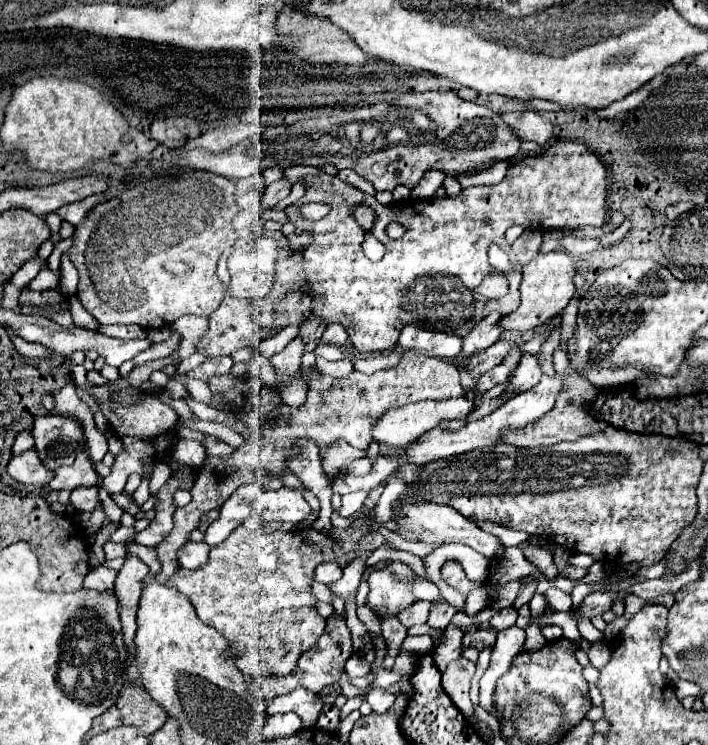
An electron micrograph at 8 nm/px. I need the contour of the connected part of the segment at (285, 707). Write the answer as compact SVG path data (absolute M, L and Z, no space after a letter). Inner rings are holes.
M295 689L295 691L287 693L287 695L279 695L277 699L273 699L269 703L267 713L275 715L275 713L293 711L293 713L297 713L301 717L305 727L311 727L311 725L315 725L321 707L323 707L323 701L321 701L319 695L307 693L305 689Z

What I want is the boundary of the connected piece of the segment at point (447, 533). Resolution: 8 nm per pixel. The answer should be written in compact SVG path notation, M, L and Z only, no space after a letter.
M403 499L403 517L397 517L397 533L409 541L425 541L431 544L450 544L463 543L473 547L475 551L479 551L481 555L489 557L489 559L499 559L505 553L505 545L501 543L499 537L485 533L479 525L475 525L473 521L465 519L459 511L451 509L449 505L437 505L437 503L411 503L409 499Z

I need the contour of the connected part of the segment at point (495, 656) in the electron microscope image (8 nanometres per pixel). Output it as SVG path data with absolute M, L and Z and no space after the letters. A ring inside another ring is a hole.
M511 627L497 633L497 641L493 647L491 663L481 679L481 691L479 691L479 703L483 709L487 709L491 715L497 717L497 711L493 709L493 691L495 691L495 680L511 666L511 659L515 653L523 649L525 643L525 631L519 627ZM501 637L509 637L503 639Z

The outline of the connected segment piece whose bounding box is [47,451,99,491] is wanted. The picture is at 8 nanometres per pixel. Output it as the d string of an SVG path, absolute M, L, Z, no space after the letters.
M83 451L77 455L75 463L71 467L59 467L55 471L55 477L49 481L49 491L61 491L61 489L77 489L81 485L97 485L99 477L97 471L89 459L89 455Z

